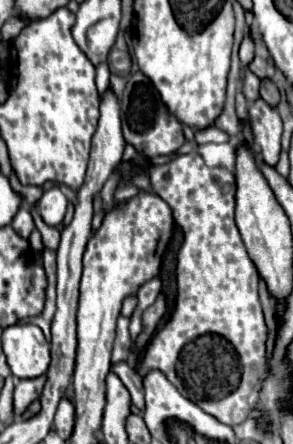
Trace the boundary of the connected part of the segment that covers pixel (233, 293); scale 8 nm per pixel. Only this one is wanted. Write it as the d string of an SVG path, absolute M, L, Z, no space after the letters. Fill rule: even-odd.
M190 152L178 156L162 166L148 168L148 178L152 192L158 194L174 214L174 222L182 230L182 246L178 250L178 266L176 266L176 308L170 320L160 328L144 354L144 360L138 368L140 376L146 376L150 370L160 370L176 390L198 404L204 412L212 414L220 422L234 426L248 418L248 396L260 384L260 372L266 364L266 324L262 306L258 300L258 270L254 262L248 258L244 242L234 222L234 192L236 180L234 174L226 168L210 168L204 164L198 152ZM206 336L218 336L228 342L196 342L208 340Z

